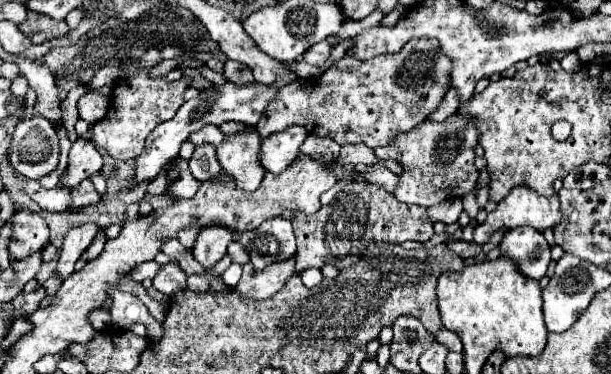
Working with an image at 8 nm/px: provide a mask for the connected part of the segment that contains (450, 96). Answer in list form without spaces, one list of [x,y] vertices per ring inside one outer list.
[[[449,88],[449,92],[445,94],[441,106],[433,114],[429,114],[427,120],[431,120],[431,122],[443,122],[447,116],[455,114],[457,108],[459,108],[459,92],[455,88]]]

